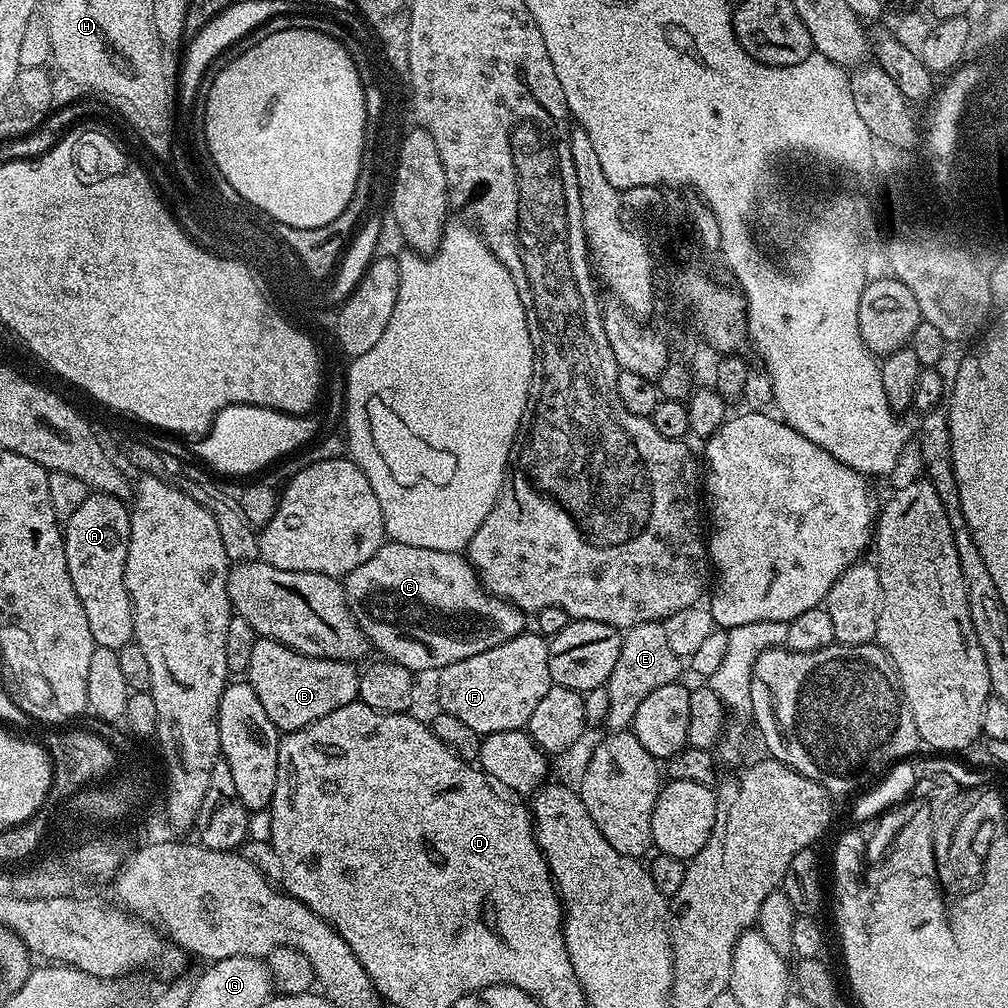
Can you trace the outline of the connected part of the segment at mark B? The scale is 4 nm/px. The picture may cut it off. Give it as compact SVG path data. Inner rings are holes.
M263 638L257 639L250 654L246 680L281 733L297 732L342 706L355 704L360 694L360 672L355 663L303 656L277 640Z

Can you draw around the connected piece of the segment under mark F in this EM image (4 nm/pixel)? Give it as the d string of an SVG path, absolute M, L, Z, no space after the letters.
M525 630L510 642L502 642L502 646L494 646L490 650L482 650L482 654L474 654L474 658L462 658L462 662L454 662L440 671L440 698L445 713L464 723L470 730L481 737L491 732L514 732L527 725L530 714L538 707L538 702L546 698L546 690L554 687L550 678L550 662L548 661L548 640L532 630Z

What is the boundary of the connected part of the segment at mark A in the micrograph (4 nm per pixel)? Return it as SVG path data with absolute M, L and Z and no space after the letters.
M92 492L82 502L82 506L66 519L62 531L64 549L66 550L66 566L70 570L70 582L82 602L82 610L86 610L86 622L90 622L90 634L98 648L114 648L133 643L134 614L132 599L126 590L126 554L130 538L130 508L119 496L111 496L105 492Z

